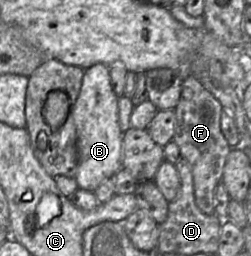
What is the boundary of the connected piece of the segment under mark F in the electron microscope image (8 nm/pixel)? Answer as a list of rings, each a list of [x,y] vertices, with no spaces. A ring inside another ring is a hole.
[[[193,74],[182,80],[181,96],[175,107],[176,124],[174,142],[191,166],[195,203],[207,215],[215,214],[214,192],[221,182],[223,168],[231,150],[221,130],[222,105]]]

